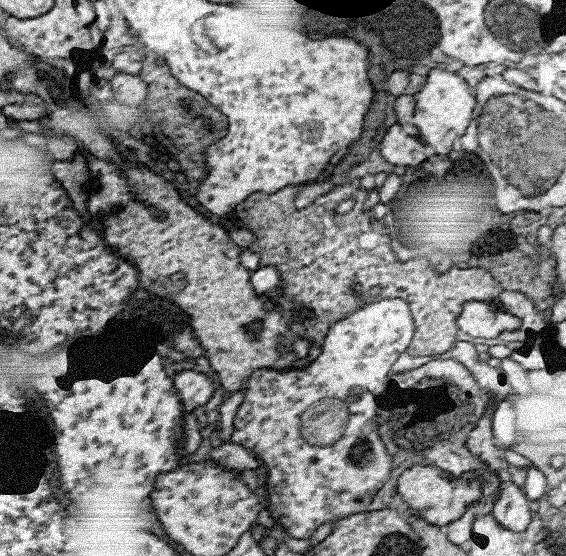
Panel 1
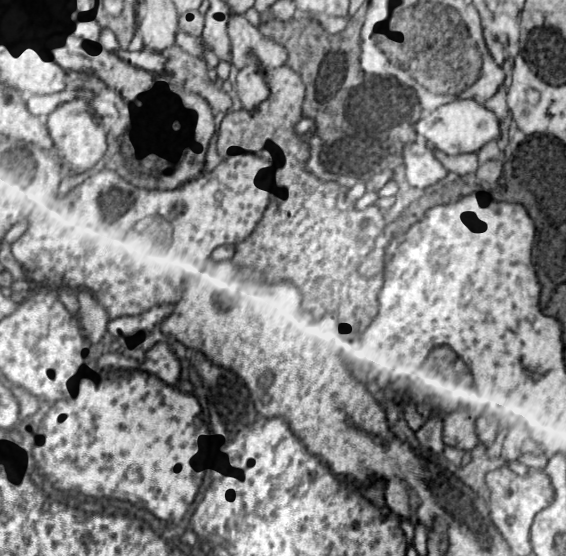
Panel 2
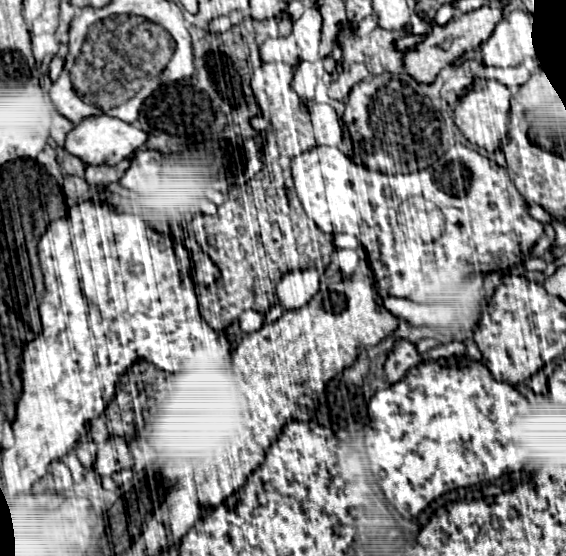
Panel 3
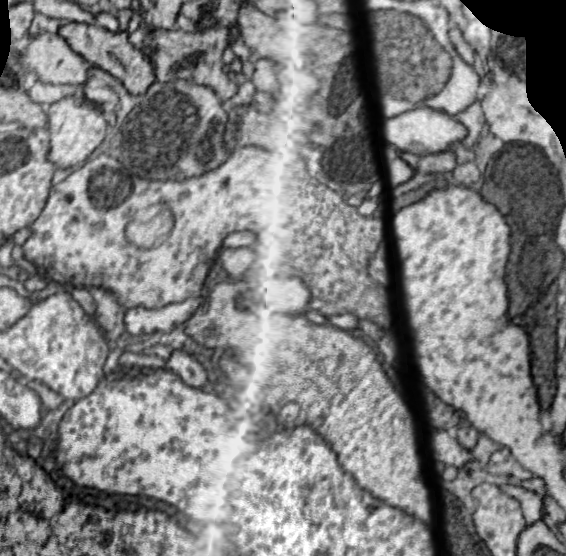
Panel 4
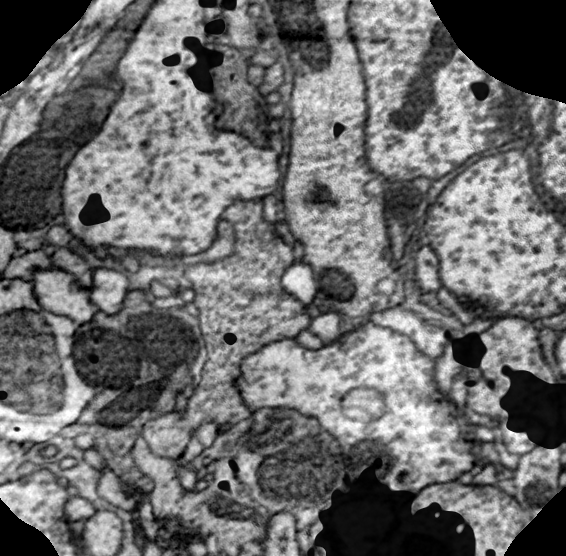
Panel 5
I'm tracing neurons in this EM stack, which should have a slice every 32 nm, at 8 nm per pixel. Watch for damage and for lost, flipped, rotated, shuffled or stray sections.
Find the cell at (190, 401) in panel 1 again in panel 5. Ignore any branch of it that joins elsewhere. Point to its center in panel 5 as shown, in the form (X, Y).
(428, 274)

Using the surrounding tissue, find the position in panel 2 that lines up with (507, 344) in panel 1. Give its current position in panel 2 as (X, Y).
(229, 58)

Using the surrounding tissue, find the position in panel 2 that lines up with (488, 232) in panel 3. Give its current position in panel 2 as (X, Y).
(64, 247)

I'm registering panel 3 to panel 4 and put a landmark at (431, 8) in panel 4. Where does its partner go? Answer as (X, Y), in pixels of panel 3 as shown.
(81, 19)

